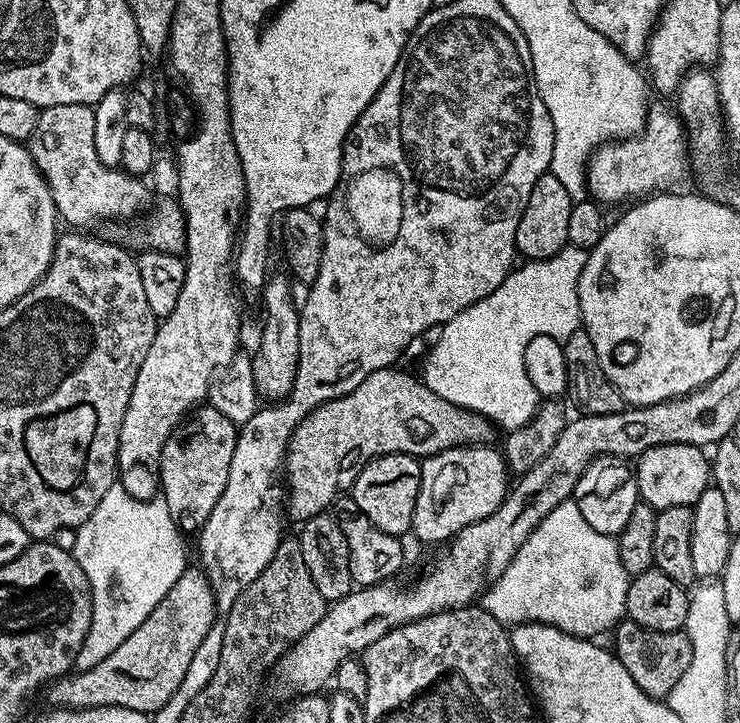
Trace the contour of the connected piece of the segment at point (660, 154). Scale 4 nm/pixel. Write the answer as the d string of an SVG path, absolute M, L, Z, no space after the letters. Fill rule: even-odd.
M652 106L648 109L648 120L644 123L643 132L619 142L603 144L592 154L586 169L586 188L591 199L604 206L628 200L631 196L644 198L671 189L668 187L683 174L684 164L686 168L686 133L679 115L673 109L671 112L668 108Z

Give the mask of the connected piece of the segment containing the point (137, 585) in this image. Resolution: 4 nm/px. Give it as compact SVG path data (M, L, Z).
M119 483L106 490L106 498L75 529L74 536L76 541L70 544L70 551L82 566L92 591L92 625L75 662L75 667L83 670L98 666L102 658L110 658L150 618L150 610L170 594L170 586L182 578L186 567L185 537L172 521L164 496L139 500Z

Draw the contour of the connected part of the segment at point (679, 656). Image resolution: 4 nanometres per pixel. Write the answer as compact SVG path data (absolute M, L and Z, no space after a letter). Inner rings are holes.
M625 618L614 629L614 637L616 636L614 654L620 659L622 666L626 666L626 674L634 678L638 690L654 697L655 700L664 700L670 694L670 690L674 690L674 686L681 684L686 670L692 667L694 640L686 633L684 630L655 632Z

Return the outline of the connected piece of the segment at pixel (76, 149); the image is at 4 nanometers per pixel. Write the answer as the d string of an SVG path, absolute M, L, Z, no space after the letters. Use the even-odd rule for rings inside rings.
M67 104L43 109L34 126L30 151L32 161L44 175L44 181L48 183L48 189L52 192L57 217L63 223L65 220L66 223L72 224L68 226L88 224L91 220L112 220L115 216L135 217L141 211L139 208L143 206L144 199L148 196L143 179L129 176L123 170L108 168L98 158L98 150L94 150L94 111L87 104Z

